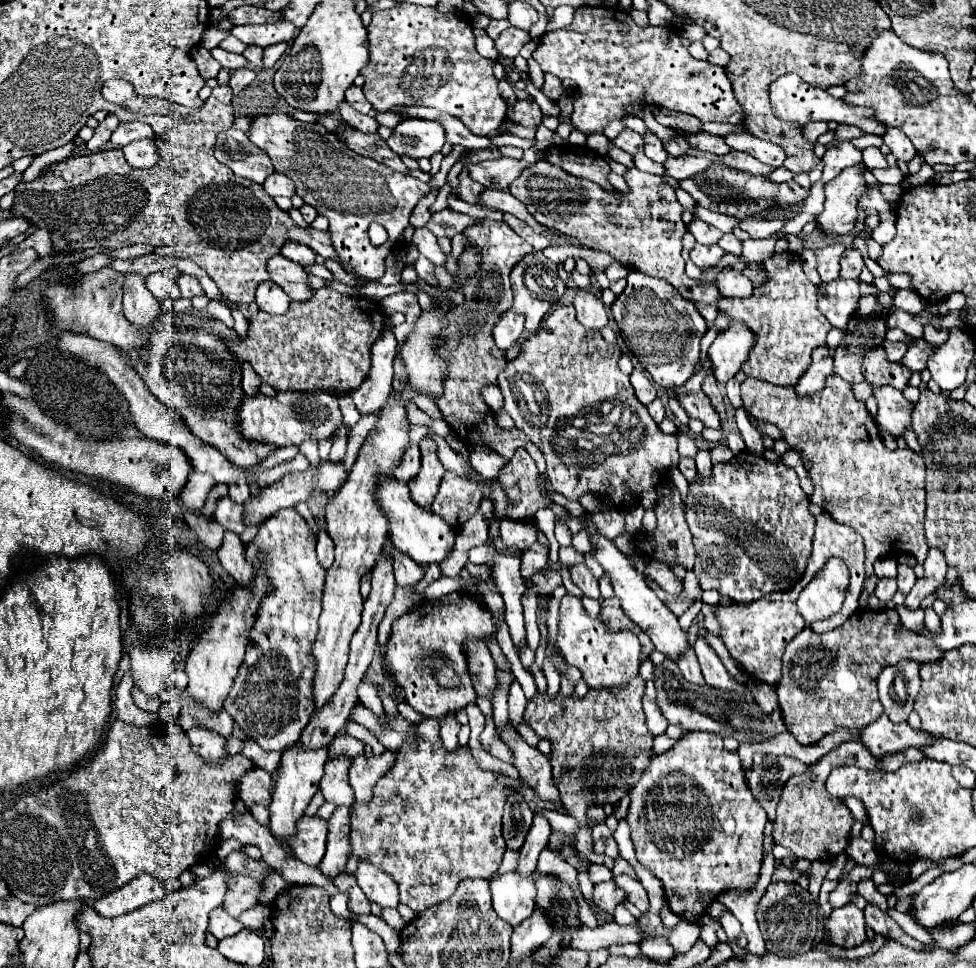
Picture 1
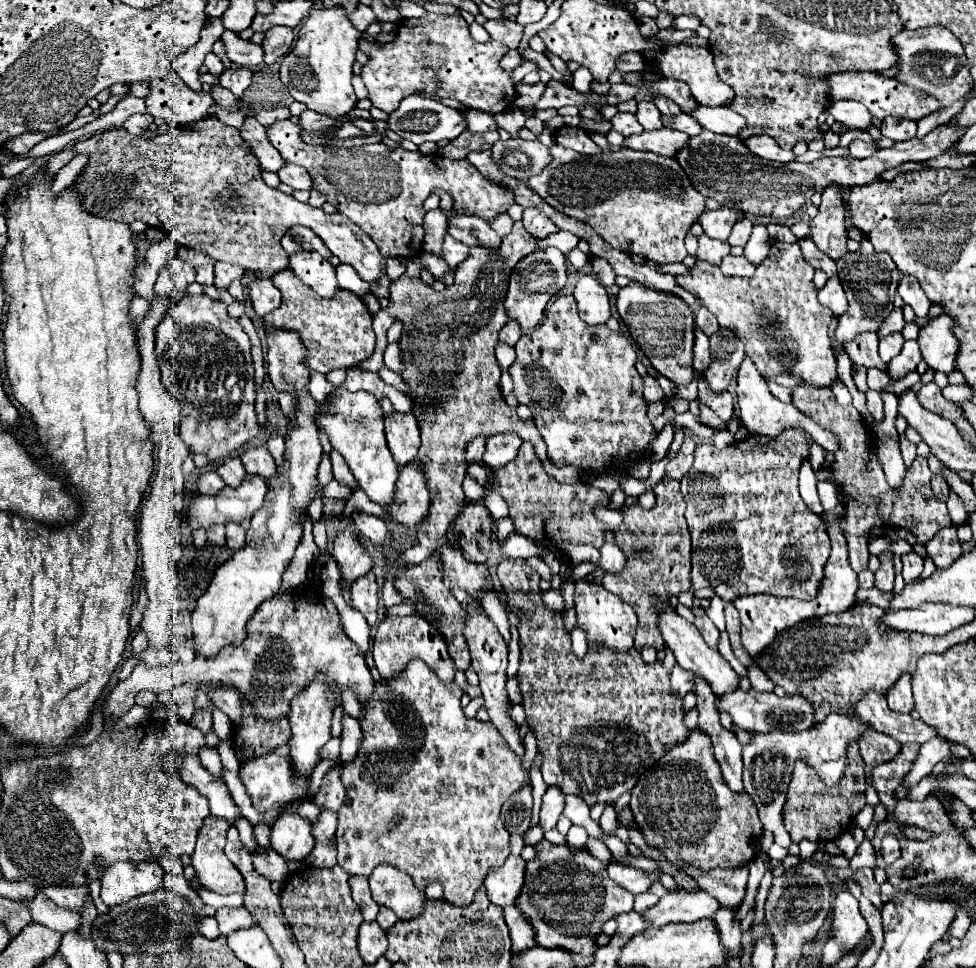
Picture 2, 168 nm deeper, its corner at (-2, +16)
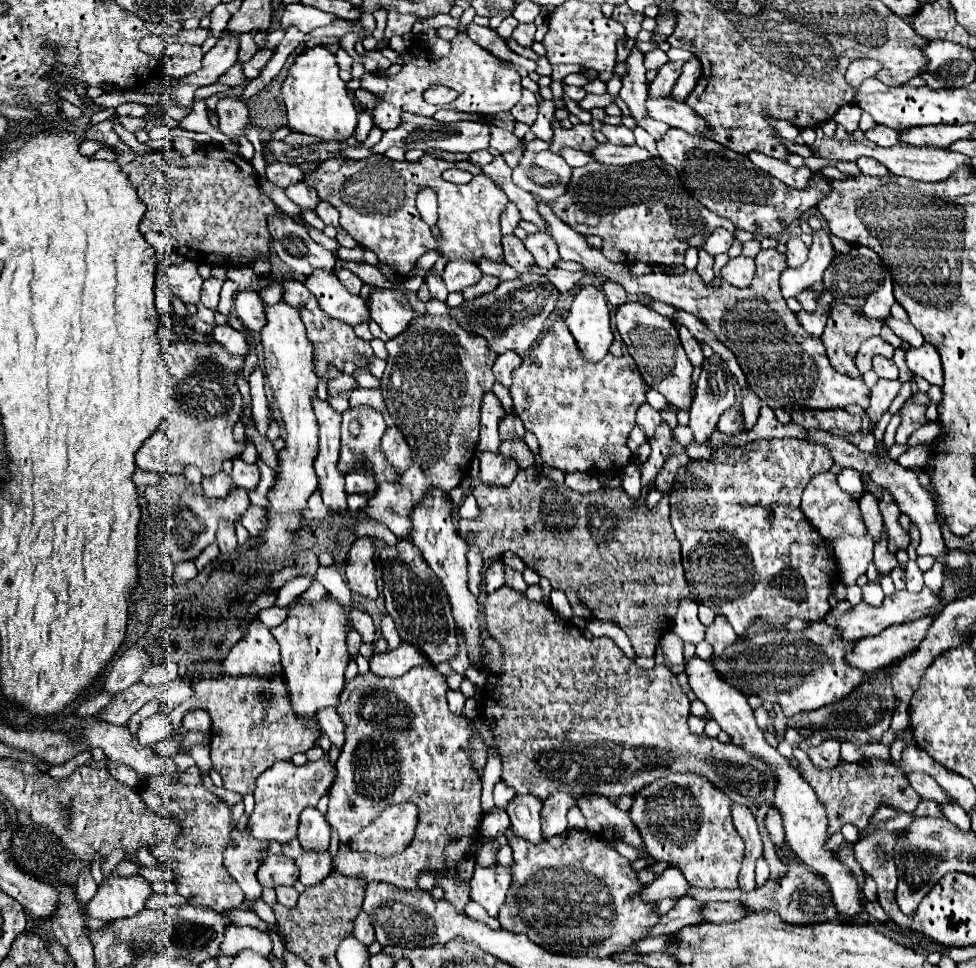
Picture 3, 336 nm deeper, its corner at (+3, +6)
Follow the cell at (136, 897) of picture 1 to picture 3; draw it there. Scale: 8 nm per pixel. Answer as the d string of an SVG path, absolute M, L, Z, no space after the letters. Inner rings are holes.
M142 876L130 878L108 878L94 898L86 904L86 912L92 918L112 922L124 916L136 916L146 900L154 894L150 882Z

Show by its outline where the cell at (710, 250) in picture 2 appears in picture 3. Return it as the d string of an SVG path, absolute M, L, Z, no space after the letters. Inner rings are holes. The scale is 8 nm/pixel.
M700 250L700 260L698 260L698 266L696 266L696 272L702 276L704 282L712 282L714 280L712 264L714 264L714 256L710 256L706 250Z

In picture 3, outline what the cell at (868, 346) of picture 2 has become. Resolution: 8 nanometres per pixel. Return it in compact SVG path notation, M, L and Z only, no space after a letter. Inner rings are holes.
M836 300L820 338L826 346L830 364L838 372L858 378L860 372L856 370L856 364L854 364L858 348L870 336L880 334L882 322L868 322L854 313L856 311L850 306Z

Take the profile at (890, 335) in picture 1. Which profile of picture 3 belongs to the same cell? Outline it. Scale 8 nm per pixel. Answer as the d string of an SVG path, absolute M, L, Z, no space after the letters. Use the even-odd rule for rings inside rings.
M924 342L920 348L908 348L906 350L906 364L916 376L926 378L930 384L942 386L942 382L944 382L942 362L940 362L938 350L932 344Z

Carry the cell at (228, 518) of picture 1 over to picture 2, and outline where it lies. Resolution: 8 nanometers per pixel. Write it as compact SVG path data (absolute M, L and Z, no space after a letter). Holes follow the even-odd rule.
M215 470L203 472L203 474L195 480L195 484L197 484L197 490L199 490L201 494L211 494L213 490L221 492L221 488L225 486L225 482L219 478L219 474L217 474Z

